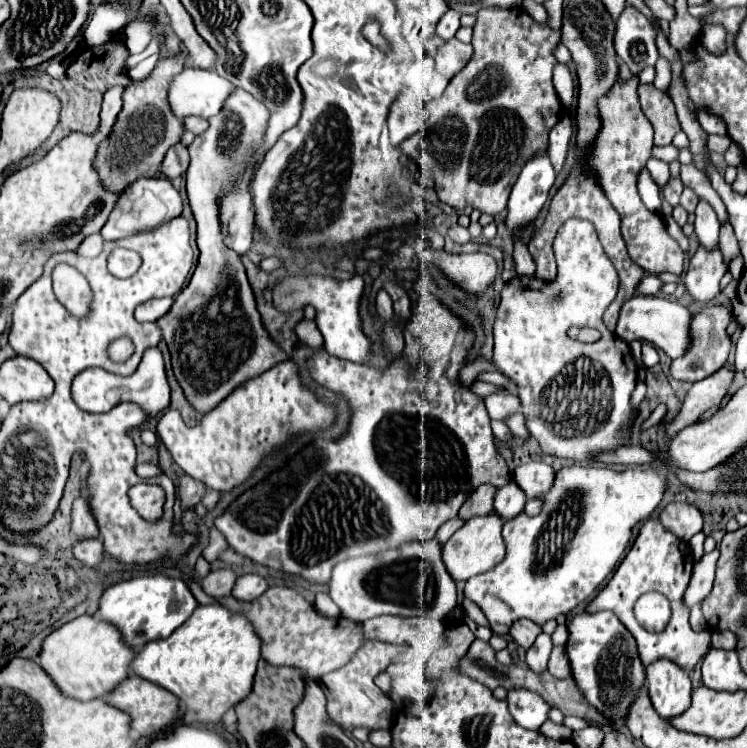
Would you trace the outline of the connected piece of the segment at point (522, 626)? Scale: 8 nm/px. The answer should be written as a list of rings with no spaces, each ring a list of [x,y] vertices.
[[[528,619],[514,621],[512,627],[510,627],[510,637],[512,637],[520,647],[524,647],[524,649],[528,649],[528,647],[534,643],[536,635],[540,635],[540,633],[542,633],[540,625],[536,625],[536,623],[528,621]]]

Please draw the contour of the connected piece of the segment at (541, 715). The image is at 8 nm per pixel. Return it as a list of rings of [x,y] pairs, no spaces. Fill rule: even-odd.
[[[522,687],[510,689],[506,703],[508,703],[510,715],[514,717],[514,721],[518,725],[522,725],[524,729],[538,731],[540,725],[548,719],[550,705],[540,695],[532,693],[528,689],[522,689]]]

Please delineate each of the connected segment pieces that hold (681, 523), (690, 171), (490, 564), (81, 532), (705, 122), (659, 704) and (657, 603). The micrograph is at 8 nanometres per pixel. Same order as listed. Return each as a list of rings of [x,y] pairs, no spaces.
[[[670,503],[660,513],[660,521],[676,537],[688,541],[692,535],[702,531],[702,515],[690,503]]]
[[[682,165],[680,169],[682,169],[682,173],[680,173],[682,183],[684,183],[686,187],[690,187],[698,197],[710,199],[712,205],[714,205],[714,209],[716,209],[716,213],[718,213],[718,219],[724,221],[728,213],[726,213],[726,209],[724,209],[724,203],[722,203],[720,195],[712,189],[712,185],[710,185],[710,181],[708,181],[708,175],[704,175],[704,173],[702,173],[700,169],[696,169],[694,165]]]
[[[484,515],[484,517],[476,517],[470,519],[462,525],[462,529],[458,529],[442,547],[442,561],[448,569],[448,573],[452,575],[454,581],[468,581],[474,575],[486,573],[490,569],[494,569],[502,559],[504,559],[504,539],[500,535],[500,519],[496,519],[496,515]]]
[[[78,497],[72,503],[72,533],[76,539],[96,539],[98,537],[98,527],[96,521],[92,519],[92,513],[88,511],[86,499]]]
[[[700,111],[700,113],[698,113],[698,121],[700,121],[702,129],[704,129],[708,135],[710,135],[710,133],[726,135],[726,125],[722,123],[720,117],[714,117],[714,115],[706,113],[706,111]]]
[[[656,659],[646,667],[646,687],[652,707],[664,719],[680,715],[690,703],[690,677],[680,665],[668,659]]]
[[[644,593],[636,607],[636,619],[648,631],[662,631],[670,619],[670,601],[660,593]]]

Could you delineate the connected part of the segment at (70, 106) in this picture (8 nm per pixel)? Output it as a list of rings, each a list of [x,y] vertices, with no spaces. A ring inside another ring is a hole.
[[[108,41],[106,45],[100,45],[100,47],[92,47],[90,49],[94,57],[86,57],[82,55],[82,59],[76,61],[76,65],[72,65],[68,69],[68,75],[66,75],[66,81],[56,81],[56,79],[50,79],[48,73],[36,73],[36,71],[26,71],[26,73],[18,73],[14,77],[14,81],[4,87],[4,93],[2,93],[2,103],[8,101],[8,95],[18,89],[18,87],[40,87],[52,95],[56,95],[60,99],[60,119],[58,119],[58,125],[56,129],[52,131],[50,139],[44,141],[42,145],[42,151],[48,153],[50,147],[54,147],[58,141],[62,141],[62,137],[66,137],[68,133],[72,131],[84,131],[84,133],[92,133],[96,131],[98,123],[100,123],[100,105],[102,105],[102,95],[106,93],[106,89],[110,89],[112,85],[128,85],[132,79],[128,77],[126,73],[126,57],[128,57],[128,49],[124,43],[118,43],[118,41]]]

